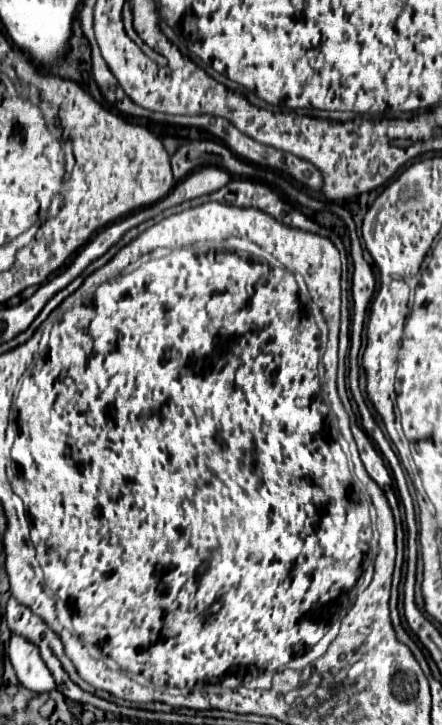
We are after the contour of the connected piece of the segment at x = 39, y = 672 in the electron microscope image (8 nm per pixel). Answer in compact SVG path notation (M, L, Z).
M12 634L8 656L10 656L14 672L22 686L26 686L28 690L32 690L36 694L56 690L54 676L50 674L38 648L32 642L28 642L22 636Z

